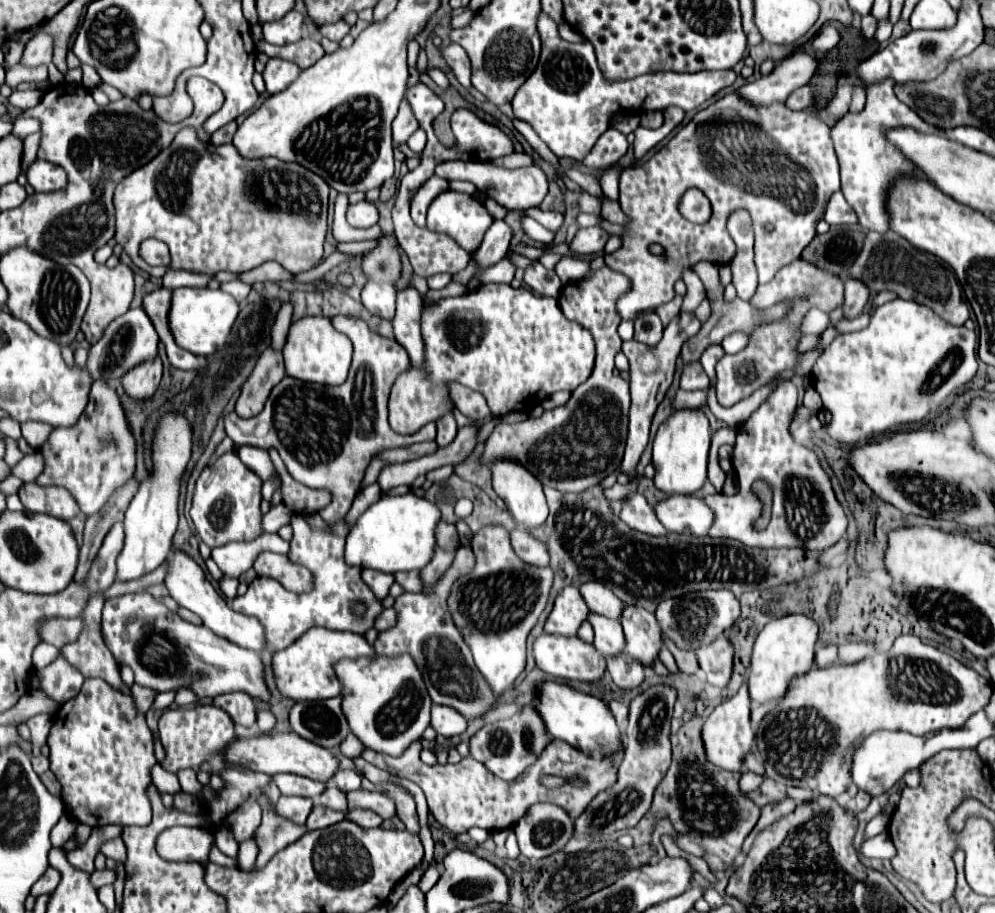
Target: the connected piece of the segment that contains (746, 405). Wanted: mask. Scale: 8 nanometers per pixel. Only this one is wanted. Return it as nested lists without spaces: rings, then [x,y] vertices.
[[[774,380],[774,382],[766,384],[764,388],[759,388],[748,398],[740,400],[740,402],[729,408],[721,407],[718,404],[717,398],[715,397],[715,386],[713,385],[708,389],[707,406],[718,419],[734,428],[744,423],[762,402],[764,402],[764,398],[768,398],[768,394],[772,394],[772,390],[776,388],[776,384],[780,384],[780,382],[782,380]]]

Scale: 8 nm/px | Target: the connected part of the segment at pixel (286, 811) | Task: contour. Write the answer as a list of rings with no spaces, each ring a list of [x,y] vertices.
[[[280,796],[276,810],[278,810],[278,814],[294,820],[296,824],[304,824],[310,810],[312,810],[312,800],[310,798],[298,798],[298,796]]]

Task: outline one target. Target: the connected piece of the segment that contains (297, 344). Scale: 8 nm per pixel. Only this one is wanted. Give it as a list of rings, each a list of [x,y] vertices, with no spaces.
[[[308,316],[292,322],[288,330],[288,338],[282,350],[286,374],[300,378],[304,382],[318,382],[338,386],[346,380],[350,362],[352,362],[352,342],[334,330],[330,318],[324,316]]]

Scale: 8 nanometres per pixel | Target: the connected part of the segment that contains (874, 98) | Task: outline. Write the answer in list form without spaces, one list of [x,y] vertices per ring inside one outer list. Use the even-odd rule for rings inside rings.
[[[886,78],[884,82],[874,82],[872,86],[868,86],[866,106],[862,108],[862,112],[858,112],[858,114],[848,112],[842,120],[838,120],[830,128],[834,150],[836,150],[838,160],[840,160],[842,192],[846,194],[848,204],[858,214],[860,226],[874,230],[874,232],[886,232],[888,230],[888,214],[884,210],[884,194],[888,190],[888,184],[896,178],[896,174],[906,172],[906,174],[924,178],[924,174],[920,174],[912,166],[912,162],[908,162],[900,154],[900,150],[884,138],[884,130],[888,130],[892,126],[900,126],[900,124],[914,126],[916,130],[922,130],[926,134],[938,132],[936,126],[926,124],[920,116],[916,116],[908,106],[904,106],[896,98],[894,82],[892,82],[892,78]]]

